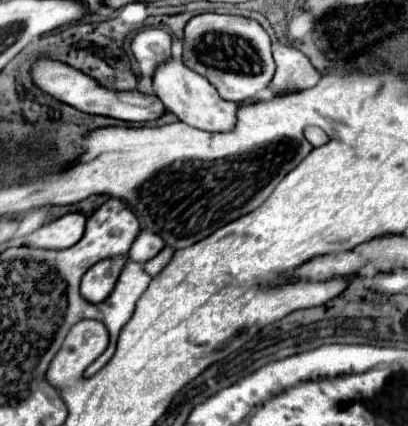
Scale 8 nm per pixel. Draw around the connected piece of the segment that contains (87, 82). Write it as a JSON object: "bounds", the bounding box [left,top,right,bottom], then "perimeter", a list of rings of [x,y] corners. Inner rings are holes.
{"bounds":[33,59,165,123],"perimeter":[[[39,59],[33,65],[33,83],[41,87],[41,91],[53,95],[55,99],[91,115],[105,115],[105,117],[121,119],[121,121],[145,123],[145,121],[155,121],[165,113],[165,105],[155,95],[149,97],[139,91],[111,91],[107,87],[101,87],[95,79],[83,75],[81,71],[53,59]]]}

